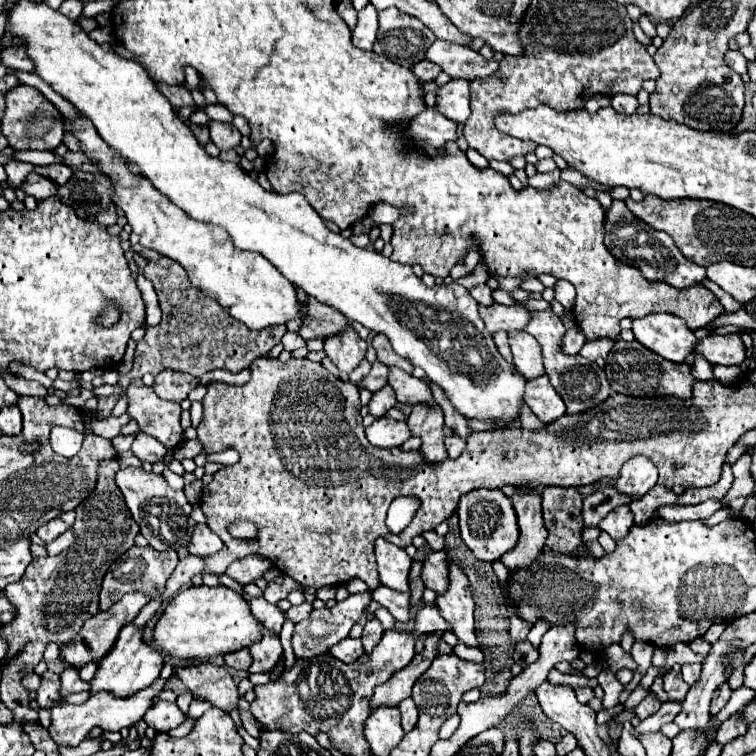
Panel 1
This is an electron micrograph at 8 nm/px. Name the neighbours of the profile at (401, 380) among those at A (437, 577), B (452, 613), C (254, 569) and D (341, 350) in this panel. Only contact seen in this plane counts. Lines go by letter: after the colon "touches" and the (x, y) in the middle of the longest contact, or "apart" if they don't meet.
A: apart
B: apart
C: apart
D: apart

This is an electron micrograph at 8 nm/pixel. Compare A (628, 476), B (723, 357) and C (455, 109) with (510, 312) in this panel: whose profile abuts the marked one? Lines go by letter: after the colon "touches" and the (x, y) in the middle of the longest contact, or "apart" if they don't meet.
A: apart
B: apart
C: apart

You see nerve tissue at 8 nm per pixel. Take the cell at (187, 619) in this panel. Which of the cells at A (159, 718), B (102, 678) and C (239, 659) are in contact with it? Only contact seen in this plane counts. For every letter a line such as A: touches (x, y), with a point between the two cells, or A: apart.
A: apart
B: touches (158, 649)
C: touches (237, 650)

